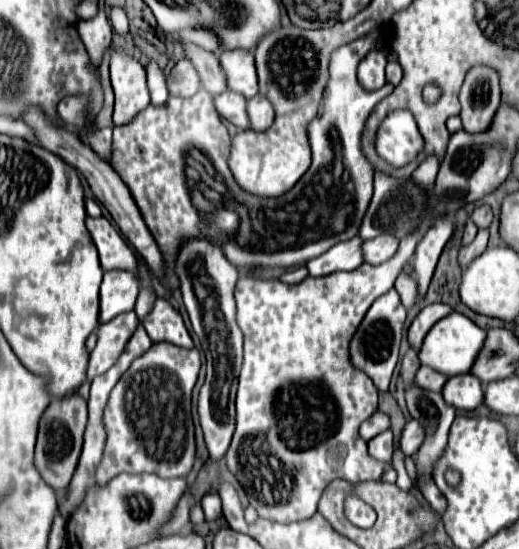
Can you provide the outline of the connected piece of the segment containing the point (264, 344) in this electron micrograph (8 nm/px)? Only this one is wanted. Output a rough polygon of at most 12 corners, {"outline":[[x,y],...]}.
{"outline":[[381,265],[297,285],[239,277],[245,359],[225,453],[259,517],[381,479],[349,359]]}

